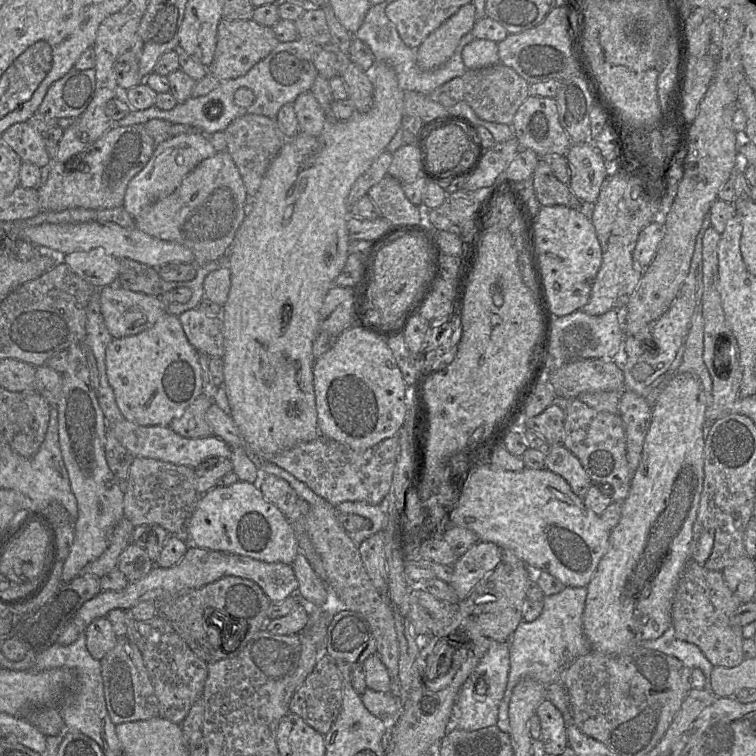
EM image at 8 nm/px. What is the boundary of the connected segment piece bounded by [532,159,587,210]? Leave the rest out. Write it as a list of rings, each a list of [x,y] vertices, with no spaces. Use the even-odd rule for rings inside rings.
[[[539,159],[533,172],[533,187],[541,206],[564,205],[575,210],[586,210],[568,184],[560,182],[554,175],[549,159]]]

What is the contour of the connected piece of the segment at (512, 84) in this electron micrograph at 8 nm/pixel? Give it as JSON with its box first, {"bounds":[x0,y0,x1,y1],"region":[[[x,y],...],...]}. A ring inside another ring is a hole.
{"bounds":[462,62,529,125],"region":[[[501,62],[481,69],[467,70],[462,79],[464,100],[480,119],[488,122],[511,125],[518,108],[529,96],[527,81]]]}

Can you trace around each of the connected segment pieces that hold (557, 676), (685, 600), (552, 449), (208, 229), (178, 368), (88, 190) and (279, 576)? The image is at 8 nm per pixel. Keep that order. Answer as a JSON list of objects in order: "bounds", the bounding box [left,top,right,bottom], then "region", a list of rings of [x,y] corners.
[{"bounds":[496,587,591,734],"region":[[[564,587],[559,593],[544,596],[541,614],[532,622],[521,621],[509,640],[510,668],[506,690],[498,708],[496,726],[509,734],[508,708],[515,685],[525,677],[532,678],[545,687],[561,682],[564,670],[577,657],[591,651],[583,633],[582,616],[587,596],[586,587]]]},{"bounds":[672,559,743,668],"region":[[[690,559],[682,573],[672,604],[672,626],[681,641],[695,644],[714,666],[732,668],[743,657],[741,626],[731,626],[731,614],[742,604],[726,585],[722,571],[708,570]]]},{"bounds":[545,445,591,499],"region":[[[563,445],[545,447],[545,468],[561,476],[574,494],[583,499],[591,481],[579,460]]]},{"bounds":[133,150,248,266],"region":[[[224,150],[200,162],[184,177],[173,193],[146,206],[140,214],[133,217],[134,226],[155,238],[186,246],[193,252],[196,266],[218,263],[227,256],[236,232],[246,216],[244,206],[247,200],[248,195],[240,172],[231,155]]]},{"bounds":[106,313,204,426],"region":[[[165,313],[149,329],[136,335],[113,338],[106,349],[106,374],[116,404],[125,419],[140,426],[169,426],[204,391],[199,354],[189,343],[178,316]]]},{"bounds":[36,124,156,211],"region":[[[143,124],[127,127],[110,127],[108,131],[79,155],[64,163],[54,163],[45,170],[43,181],[36,188],[42,211],[63,211],[71,208],[109,209],[122,206],[130,180],[138,174],[151,158],[156,143]]]},{"bounds":[76,545,298,625],"region":[[[189,545],[186,554],[176,565],[169,568],[154,566],[148,575],[136,582],[129,582],[121,591],[102,590],[79,608],[76,617],[89,625],[96,618],[106,617],[112,609],[131,610],[140,602],[162,602],[187,590],[201,588],[225,576],[238,576],[255,582],[272,603],[280,603],[291,594],[297,594],[298,581],[291,565],[279,562],[267,563],[240,554]]]}]

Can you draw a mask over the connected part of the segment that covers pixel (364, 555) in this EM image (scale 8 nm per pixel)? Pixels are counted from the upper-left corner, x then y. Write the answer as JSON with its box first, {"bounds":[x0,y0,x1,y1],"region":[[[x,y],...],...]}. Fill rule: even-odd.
{"bounds":[358,531,388,598],"region":[[[383,531],[364,540],[359,544],[358,551],[372,584],[387,598],[388,574]]]}

